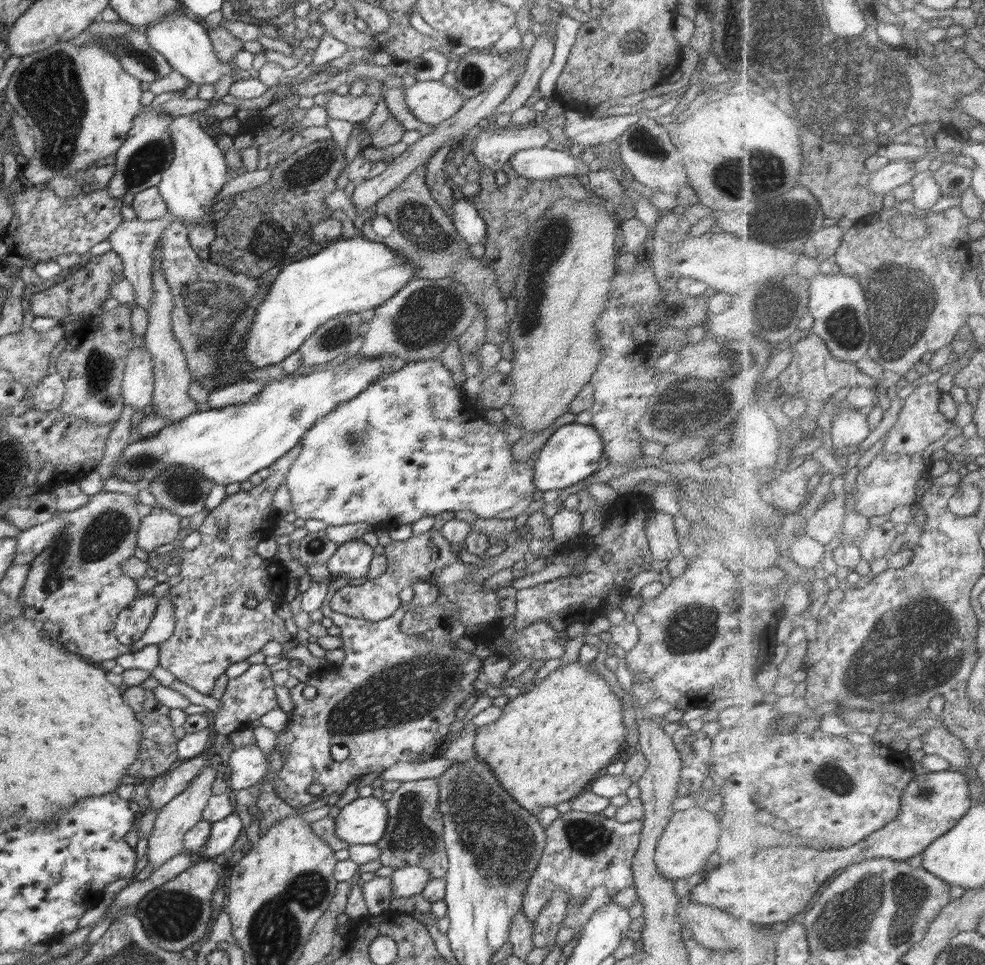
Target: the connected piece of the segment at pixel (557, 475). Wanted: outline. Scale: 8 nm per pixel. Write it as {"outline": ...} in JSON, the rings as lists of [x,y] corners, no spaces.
{"outline":[[[568,423],[558,428],[539,452],[539,457],[533,467],[534,486],[542,492],[556,490],[556,488],[561,491],[583,481],[595,472],[598,461],[603,457],[602,437],[592,425]]]}

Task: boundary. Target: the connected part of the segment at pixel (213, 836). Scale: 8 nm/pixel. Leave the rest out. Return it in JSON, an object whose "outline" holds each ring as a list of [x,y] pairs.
{"outline":[[[236,812],[224,818],[224,820],[213,822],[209,839],[205,847],[199,850],[200,854],[209,859],[221,860],[223,852],[234,846],[234,842],[242,834],[242,830],[244,830],[244,824],[242,824],[242,820]]]}

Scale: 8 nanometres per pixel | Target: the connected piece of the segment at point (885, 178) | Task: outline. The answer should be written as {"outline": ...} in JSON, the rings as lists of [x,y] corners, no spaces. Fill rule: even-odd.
{"outline":[[[909,159],[893,160],[886,167],[874,172],[874,179],[870,183],[870,188],[876,194],[894,193],[900,186],[912,183],[918,174],[914,161]]]}

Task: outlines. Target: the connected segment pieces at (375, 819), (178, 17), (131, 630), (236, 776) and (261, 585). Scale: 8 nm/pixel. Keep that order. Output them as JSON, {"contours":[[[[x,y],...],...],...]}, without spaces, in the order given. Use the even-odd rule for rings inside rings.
{"contours":[[[[371,795],[346,804],[335,818],[334,834],[346,844],[376,844],[387,825],[386,801]]],[[[184,6],[181,12],[175,12],[170,18],[163,18],[159,22],[145,28],[151,47],[165,56],[165,59],[191,84],[215,85],[225,74],[232,76],[232,64],[223,63],[214,52],[209,31],[204,29],[198,20],[189,14]]],[[[150,596],[134,598],[128,607],[122,609],[116,619],[114,636],[122,645],[132,646],[141,639],[154,617],[159,598]]],[[[257,745],[234,749],[228,764],[231,793],[259,784],[268,769],[268,757]]],[[[298,443],[282,458],[268,467],[269,476],[262,483],[251,490],[239,491],[228,495],[216,508],[212,509],[199,527],[201,543],[193,550],[185,549],[178,556],[182,558],[180,576],[182,580],[167,593],[167,598],[174,605],[176,628],[171,638],[160,644],[159,666],[168,670],[176,680],[188,684],[202,695],[210,695],[214,690],[214,683],[220,675],[225,674],[230,665],[235,662],[246,661],[248,657],[261,652],[268,642],[278,642],[288,646],[294,640],[285,628],[285,622],[276,615],[276,610],[287,600],[283,599],[286,590],[284,568],[277,568],[274,561],[262,558],[256,554],[256,547],[266,534],[273,531],[277,516],[273,509],[274,493],[285,481],[287,472],[298,458],[301,444]],[[255,598],[258,602],[254,610],[246,607],[246,601]]]]}

